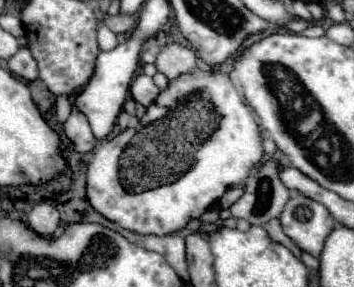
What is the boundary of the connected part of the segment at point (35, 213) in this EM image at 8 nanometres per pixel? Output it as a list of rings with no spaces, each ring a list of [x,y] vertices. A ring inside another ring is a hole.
[[[46,202],[36,204],[28,214],[28,224],[38,234],[54,234],[58,222],[60,222],[58,210]]]

